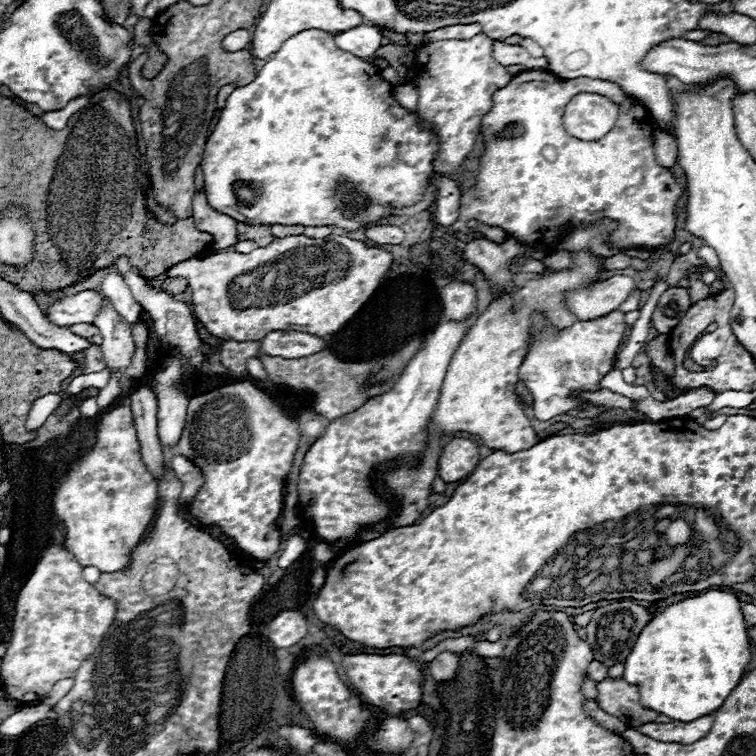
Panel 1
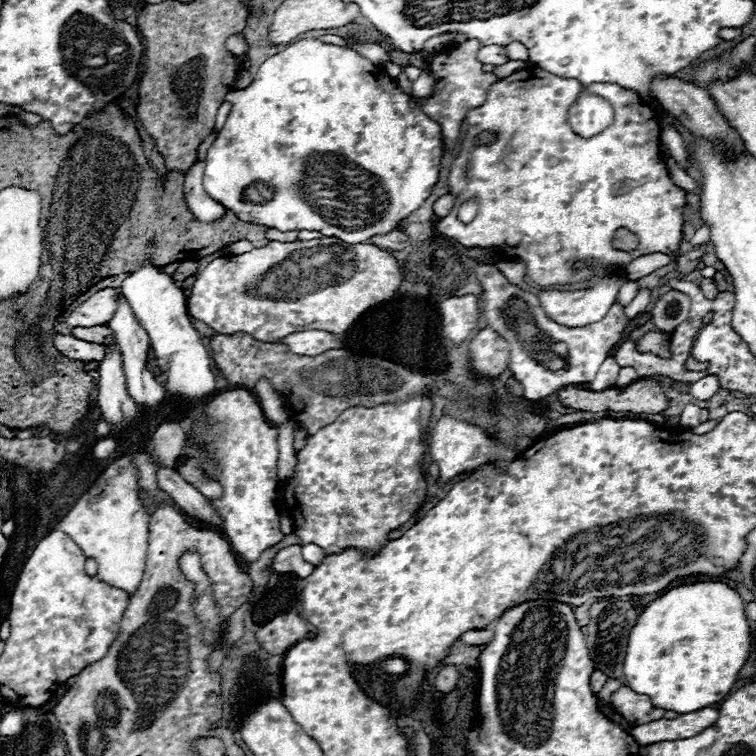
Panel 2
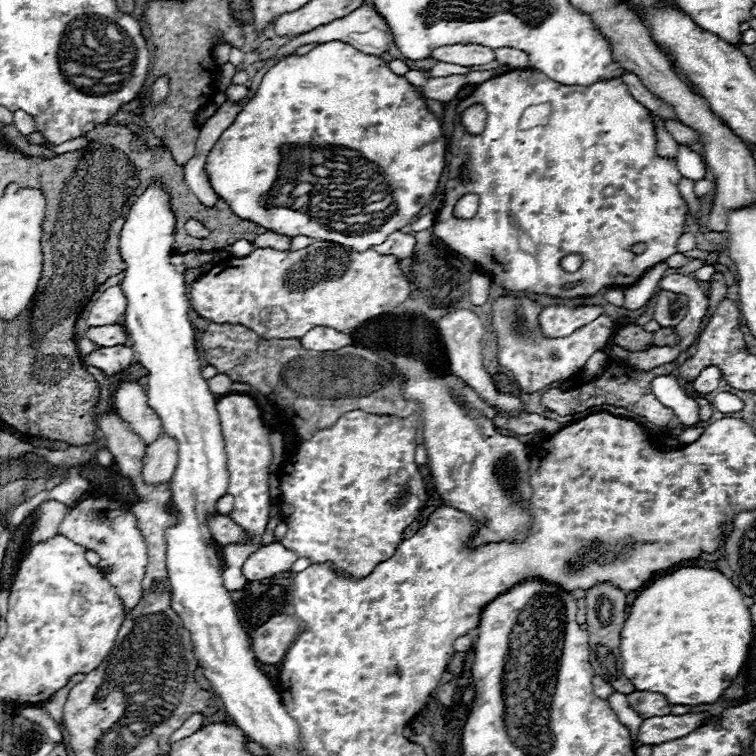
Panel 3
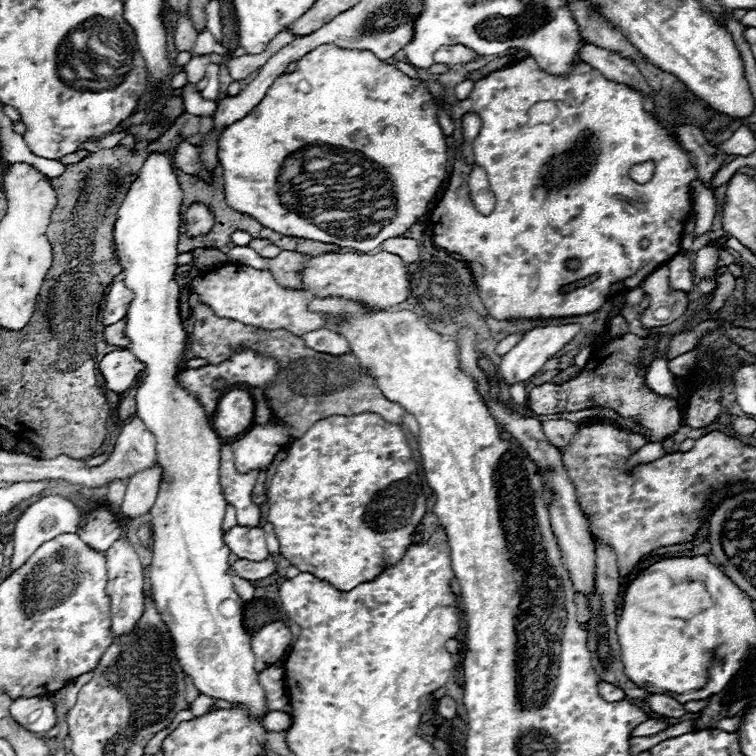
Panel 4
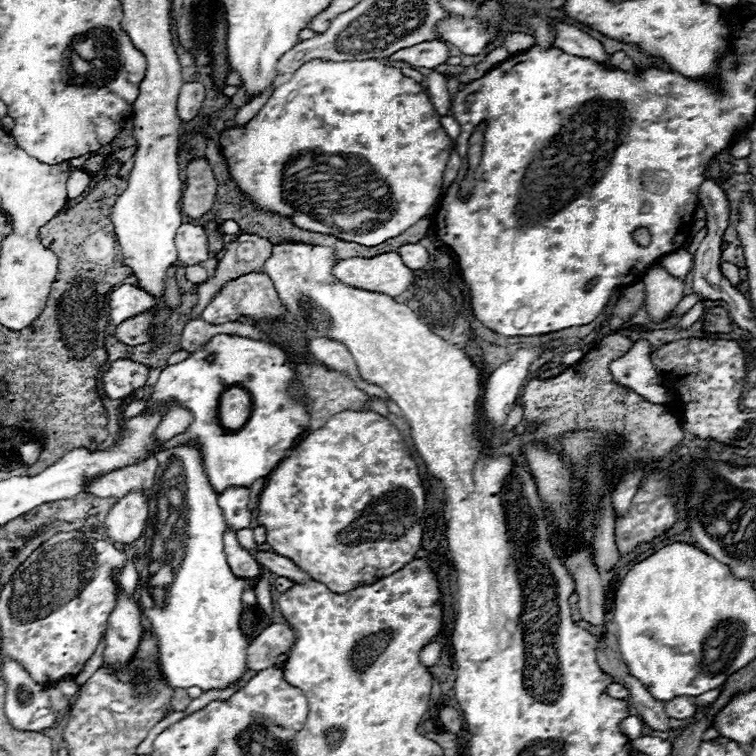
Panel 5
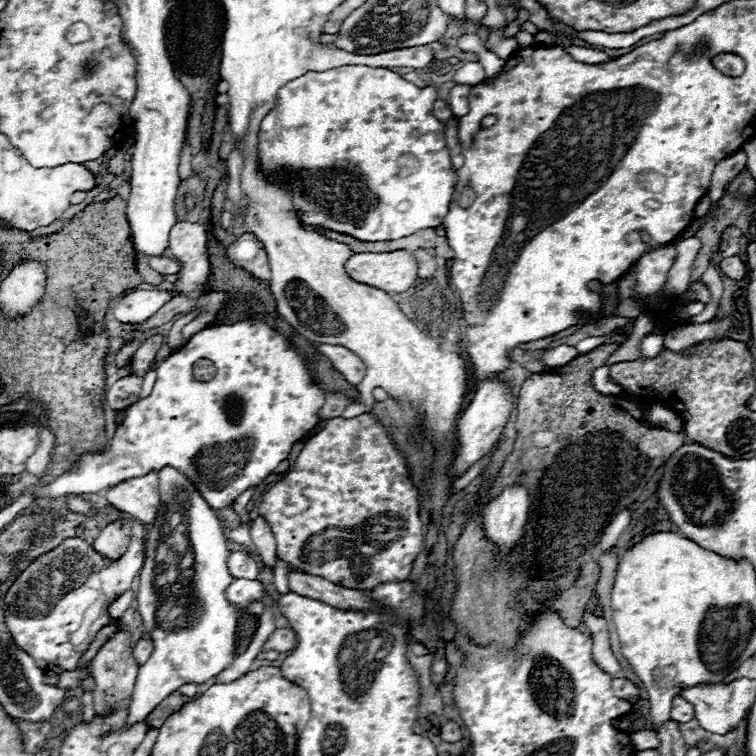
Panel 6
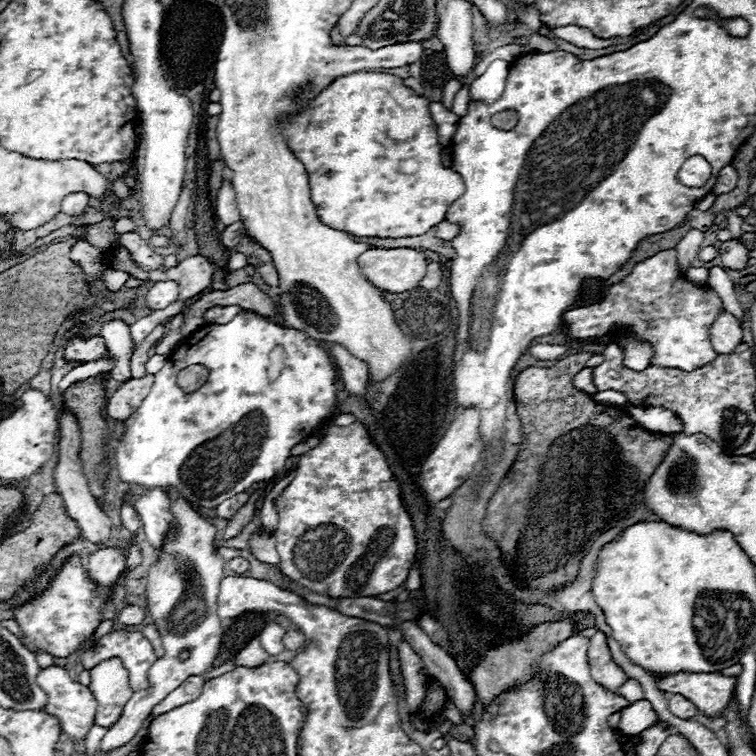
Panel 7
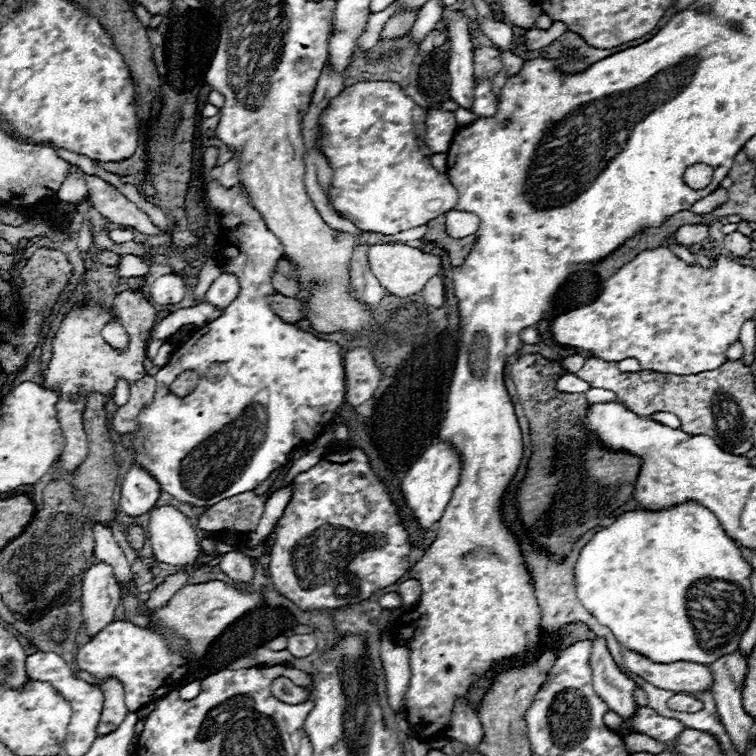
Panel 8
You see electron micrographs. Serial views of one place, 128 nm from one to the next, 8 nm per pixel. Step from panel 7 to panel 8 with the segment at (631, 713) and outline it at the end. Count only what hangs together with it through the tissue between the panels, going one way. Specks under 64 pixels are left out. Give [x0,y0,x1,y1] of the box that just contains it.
[632,708,686,744]

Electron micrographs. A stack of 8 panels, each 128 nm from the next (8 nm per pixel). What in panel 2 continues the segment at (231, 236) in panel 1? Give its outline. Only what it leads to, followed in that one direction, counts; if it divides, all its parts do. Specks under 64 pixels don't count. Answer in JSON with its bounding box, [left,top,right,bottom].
[184,160,224,222]

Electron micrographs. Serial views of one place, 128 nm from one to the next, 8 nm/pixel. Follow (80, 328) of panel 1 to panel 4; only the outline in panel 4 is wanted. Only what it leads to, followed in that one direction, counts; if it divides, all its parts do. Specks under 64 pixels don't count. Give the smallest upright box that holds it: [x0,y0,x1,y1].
[104,320,130,348]

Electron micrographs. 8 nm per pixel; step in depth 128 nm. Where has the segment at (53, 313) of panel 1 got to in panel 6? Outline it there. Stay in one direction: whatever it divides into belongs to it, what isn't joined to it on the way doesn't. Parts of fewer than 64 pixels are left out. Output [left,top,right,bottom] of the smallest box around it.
[112,290,174,322]

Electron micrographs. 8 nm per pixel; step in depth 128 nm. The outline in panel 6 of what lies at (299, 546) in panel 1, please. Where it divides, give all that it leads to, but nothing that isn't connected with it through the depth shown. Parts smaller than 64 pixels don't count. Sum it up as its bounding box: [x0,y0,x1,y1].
[228,552,258,580]

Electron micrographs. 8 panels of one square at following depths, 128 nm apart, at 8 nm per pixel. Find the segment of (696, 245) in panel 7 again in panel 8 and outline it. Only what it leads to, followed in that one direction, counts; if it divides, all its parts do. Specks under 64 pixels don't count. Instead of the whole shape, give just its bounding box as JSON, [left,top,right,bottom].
[676,224,708,246]

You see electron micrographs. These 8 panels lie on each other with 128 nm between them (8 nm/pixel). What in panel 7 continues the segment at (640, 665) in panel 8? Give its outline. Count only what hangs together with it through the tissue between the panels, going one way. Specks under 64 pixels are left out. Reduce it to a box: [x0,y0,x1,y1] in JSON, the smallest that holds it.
[654,672,736,716]

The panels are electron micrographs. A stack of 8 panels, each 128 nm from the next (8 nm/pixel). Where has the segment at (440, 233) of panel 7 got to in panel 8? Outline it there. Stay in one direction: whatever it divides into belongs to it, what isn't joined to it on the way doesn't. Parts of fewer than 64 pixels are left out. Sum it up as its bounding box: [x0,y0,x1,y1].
[446,210,480,238]

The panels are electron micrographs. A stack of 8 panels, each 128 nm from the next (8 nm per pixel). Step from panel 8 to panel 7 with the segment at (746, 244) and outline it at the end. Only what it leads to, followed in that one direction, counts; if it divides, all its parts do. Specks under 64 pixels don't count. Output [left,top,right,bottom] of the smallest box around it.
[720,240,748,270]

